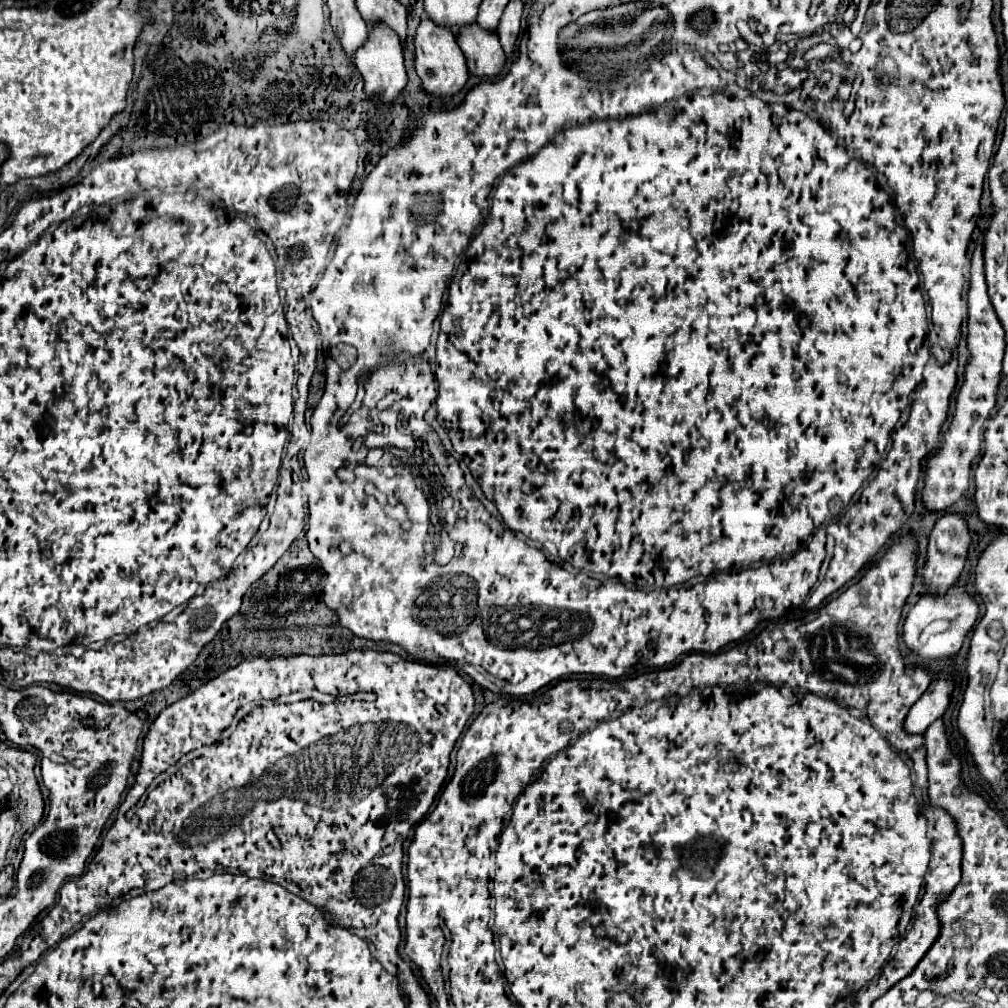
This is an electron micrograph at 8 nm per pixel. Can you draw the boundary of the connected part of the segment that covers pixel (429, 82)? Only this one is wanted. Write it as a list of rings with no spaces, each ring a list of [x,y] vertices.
[[[422,19],[414,37],[414,45],[416,45],[416,73],[422,79],[422,87],[424,91],[428,91],[430,95],[444,99],[444,97],[452,97],[456,95],[464,83],[468,81],[468,71],[466,71],[466,61],[464,55],[456,43],[456,37],[452,35],[450,29],[444,27],[436,27],[430,19]]]

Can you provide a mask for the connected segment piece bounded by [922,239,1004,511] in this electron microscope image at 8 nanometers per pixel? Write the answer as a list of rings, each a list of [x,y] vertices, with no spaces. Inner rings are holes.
[[[978,239],[976,251],[972,255],[972,279],[970,279],[970,291],[968,291],[968,331],[970,331],[968,349],[970,349],[972,357],[968,361],[966,373],[964,373],[964,385],[956,397],[954,421],[944,435],[942,447],[928,461],[928,475],[926,475],[926,487],[922,493],[922,499],[924,499],[924,505],[934,511],[950,507],[968,489],[970,465],[972,465],[972,459],[980,451],[982,427],[984,427],[986,419],[990,417],[990,411],[996,405],[996,389],[998,389],[1000,367],[1002,367],[1000,363],[1002,363],[1002,355],[1004,355],[1004,329],[994,313],[988,293],[986,293],[982,239]]]

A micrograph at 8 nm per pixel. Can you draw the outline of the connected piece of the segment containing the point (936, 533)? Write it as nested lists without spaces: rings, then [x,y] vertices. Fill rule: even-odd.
[[[944,515],[936,521],[936,525],[928,537],[928,553],[926,553],[926,563],[922,567],[922,587],[924,587],[922,593],[942,597],[950,587],[954,587],[954,583],[960,577],[960,571],[964,567],[968,545],[970,545],[968,527],[958,515]]]

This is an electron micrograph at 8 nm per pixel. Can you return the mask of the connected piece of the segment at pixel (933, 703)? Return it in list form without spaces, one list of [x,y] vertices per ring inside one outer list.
[[[936,677],[928,685],[928,689],[922,693],[922,697],[916,701],[916,705],[910,709],[906,721],[904,721],[904,731],[910,735],[922,735],[934,723],[940,719],[950,703],[950,693],[952,693],[952,681],[950,677]]]

